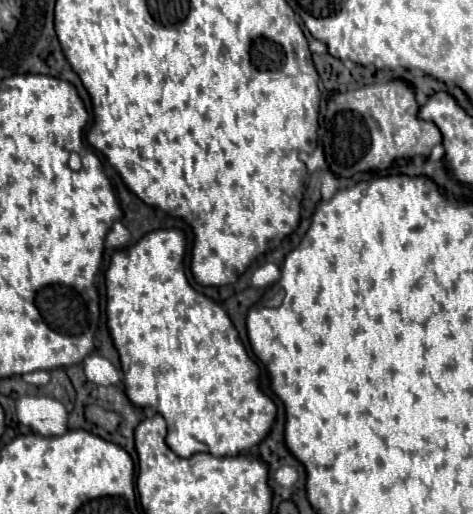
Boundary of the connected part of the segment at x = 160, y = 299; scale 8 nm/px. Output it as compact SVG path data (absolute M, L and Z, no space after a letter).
M158 230L158 232L150 232L146 234L138 244L134 244L132 248L122 248L118 252L114 252L110 266L106 270L106 318L108 318L108 330L114 342L114 348L120 356L120 366L122 366L122 386L126 396L130 398L130 402L134 406L140 406L142 410L152 408L156 414L164 416L166 426L168 426L168 436L166 436L166 444L168 448L178 454L180 458L190 458L194 454L200 452L210 452L214 456L238 456L248 452L250 448L254 448L256 444L260 444L266 434L270 432L270 426L274 422L276 416L276 406L274 402L258 388L258 366L250 360L250 356L246 354L236 328L232 326L228 314L216 306L216 302L212 302L210 298L198 294L196 290L192 290L192 286L186 280L184 274L184 250L186 250L186 240L184 234L180 230Z

